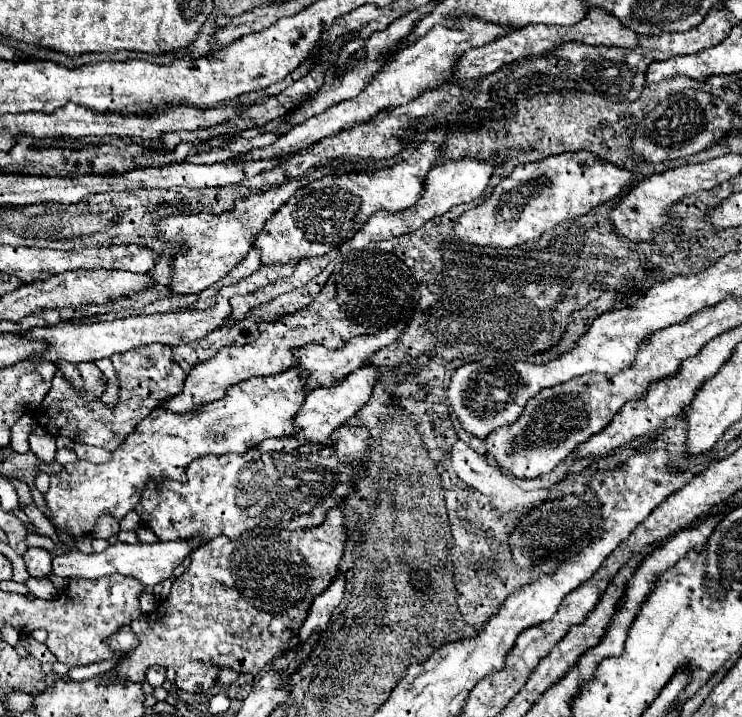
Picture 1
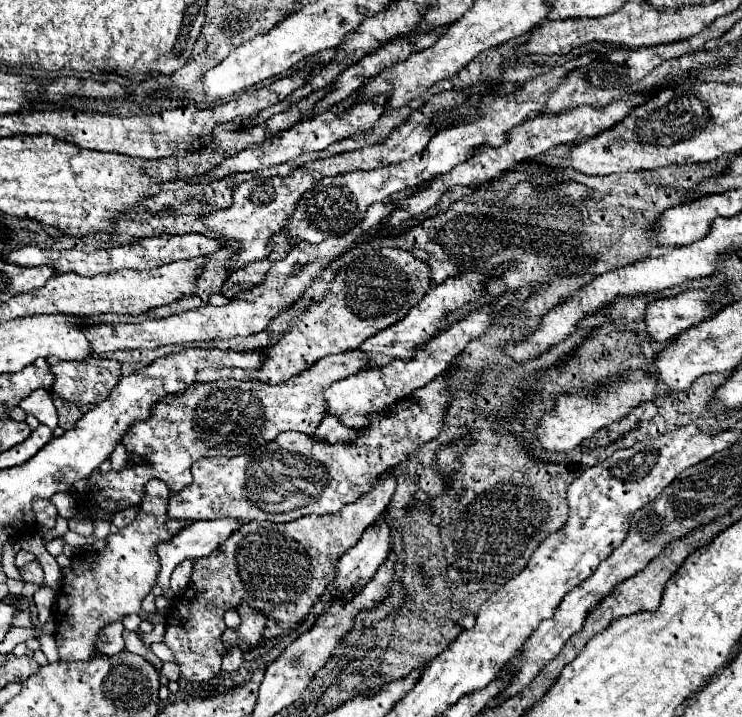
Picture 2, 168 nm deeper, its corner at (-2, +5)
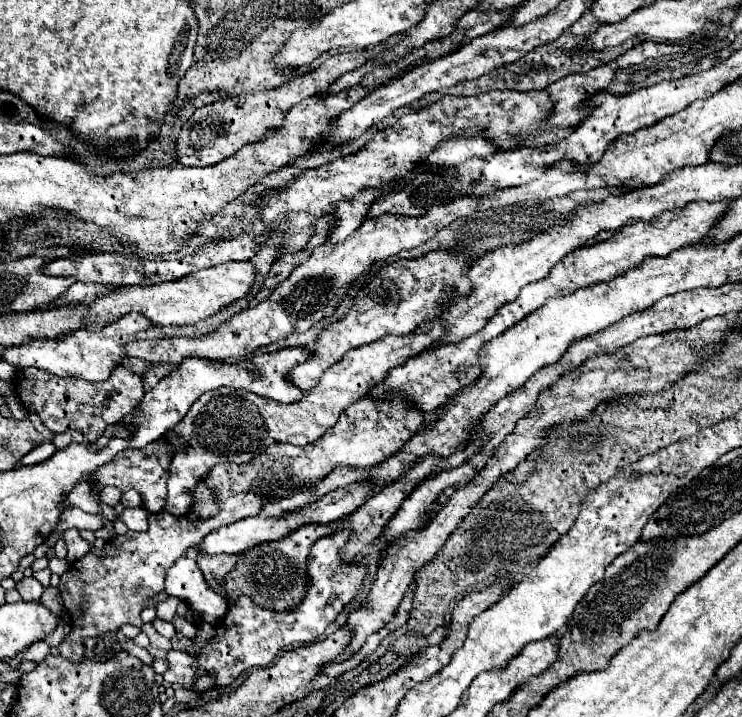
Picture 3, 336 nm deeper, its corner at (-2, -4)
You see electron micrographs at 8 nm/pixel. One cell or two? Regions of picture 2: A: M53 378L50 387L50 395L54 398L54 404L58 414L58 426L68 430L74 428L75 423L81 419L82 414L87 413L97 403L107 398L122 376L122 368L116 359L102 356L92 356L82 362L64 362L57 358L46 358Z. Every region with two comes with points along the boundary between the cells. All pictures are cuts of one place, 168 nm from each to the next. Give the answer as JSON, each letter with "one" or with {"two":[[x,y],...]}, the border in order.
{"A":{"two":[[54,398],[60,397],[72,402],[82,413]]}}

